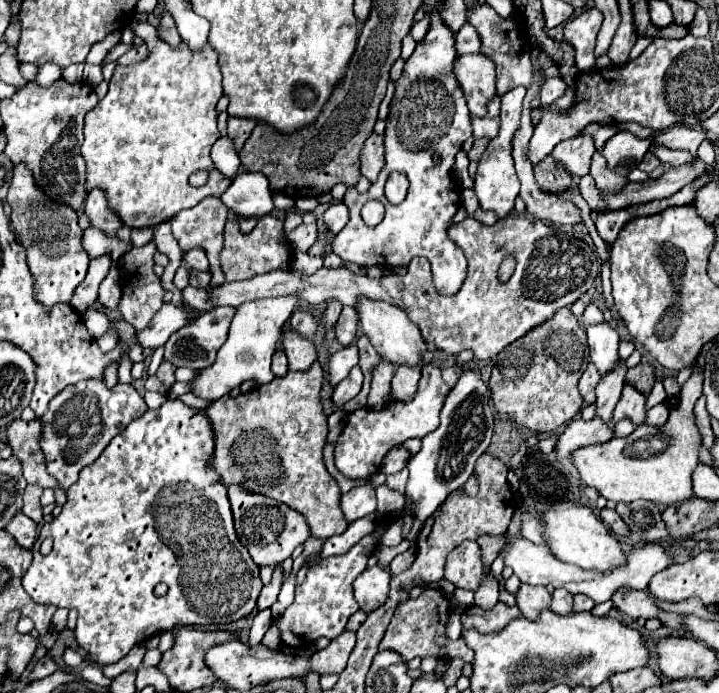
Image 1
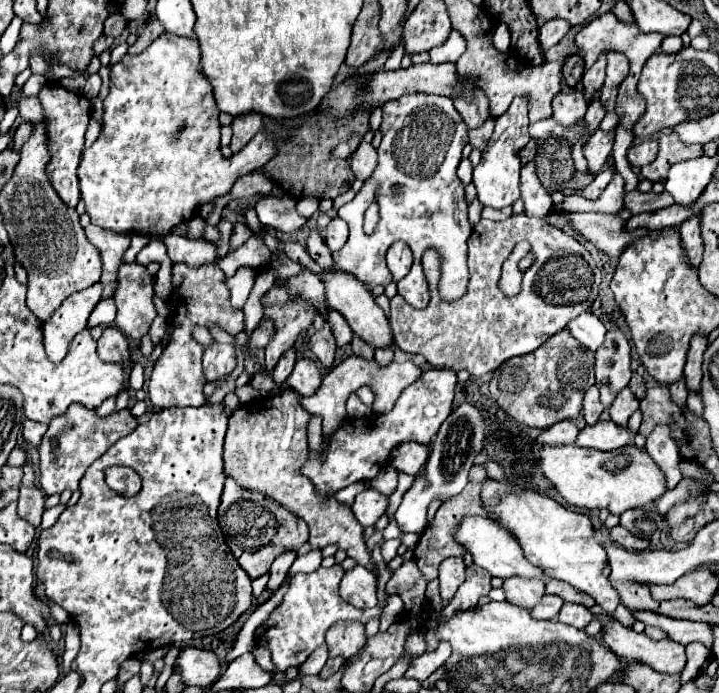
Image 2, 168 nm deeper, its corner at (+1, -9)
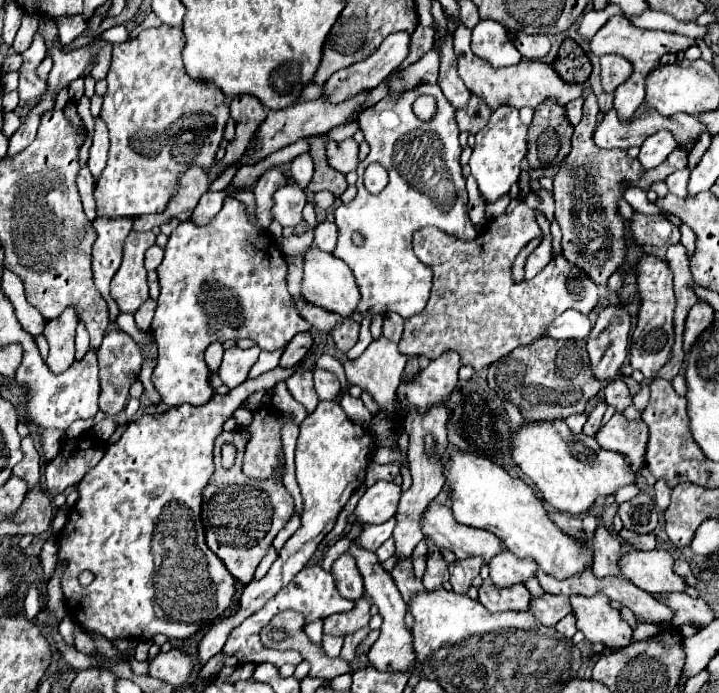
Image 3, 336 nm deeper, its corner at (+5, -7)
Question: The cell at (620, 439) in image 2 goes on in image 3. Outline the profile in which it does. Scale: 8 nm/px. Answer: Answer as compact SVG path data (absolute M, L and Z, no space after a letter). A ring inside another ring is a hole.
M615 413L611 421L597 431L595 439L607 451L623 453L629 459L633 471L639 471L639 467L645 461L647 427L641 419L629 421L623 417L623 413Z

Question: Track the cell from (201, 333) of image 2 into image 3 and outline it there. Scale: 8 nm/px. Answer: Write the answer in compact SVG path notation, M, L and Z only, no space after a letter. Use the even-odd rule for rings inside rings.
M211 343L205 351L205 361L207 361L207 367L217 373L217 367L221 363L221 357L223 357L223 343Z

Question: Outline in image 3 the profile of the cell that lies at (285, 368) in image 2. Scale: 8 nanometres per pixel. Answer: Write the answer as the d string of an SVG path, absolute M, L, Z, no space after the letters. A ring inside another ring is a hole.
M297 333L289 345L285 347L283 355L281 355L281 361L279 361L279 367L283 369L289 369L289 367L295 367L303 357L305 353L309 351L309 347L313 345L313 337L311 333Z

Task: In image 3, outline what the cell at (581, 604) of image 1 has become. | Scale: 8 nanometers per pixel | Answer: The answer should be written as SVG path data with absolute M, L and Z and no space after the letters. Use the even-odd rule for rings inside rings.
M569 613L569 615L565 615L565 617L555 625L555 629L557 629L559 633L563 633L565 637L571 639L571 637L575 635L575 631L577 631L575 623L577 623L577 619L573 619L573 613Z

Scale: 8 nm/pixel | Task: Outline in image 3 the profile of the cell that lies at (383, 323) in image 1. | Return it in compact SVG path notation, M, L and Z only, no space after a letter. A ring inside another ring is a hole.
M311 247L307 253L305 253L305 275L303 275L303 285L301 285L301 291L305 295L305 299L311 303L311 305L317 305L317 307L323 307L327 311L333 311L345 319L351 319L351 317L359 317L359 301L361 301L361 295L357 291L357 285L355 285L355 279L353 279L353 273L349 271L349 267L337 259L335 255L331 253L325 253L321 251L319 247Z

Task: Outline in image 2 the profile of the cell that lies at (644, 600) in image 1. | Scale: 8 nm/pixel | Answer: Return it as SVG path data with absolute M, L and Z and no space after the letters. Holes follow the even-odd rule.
M487 479L481 487L481 505L489 519L507 529L521 545L523 555L539 567L547 577L561 579L575 589L591 595L603 611L612 614L619 606L620 597L609 585L609 561L605 549L593 539L593 525L589 517L561 507L547 495L539 495L529 487L501 483Z

